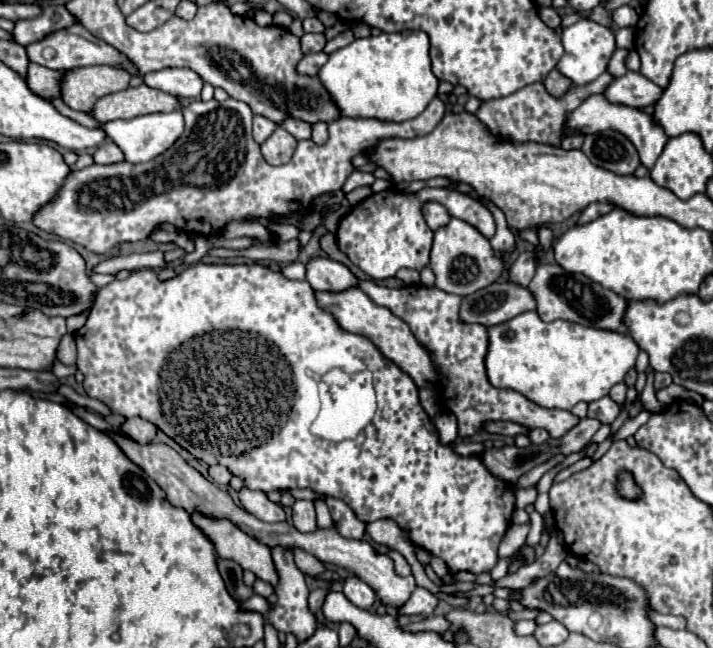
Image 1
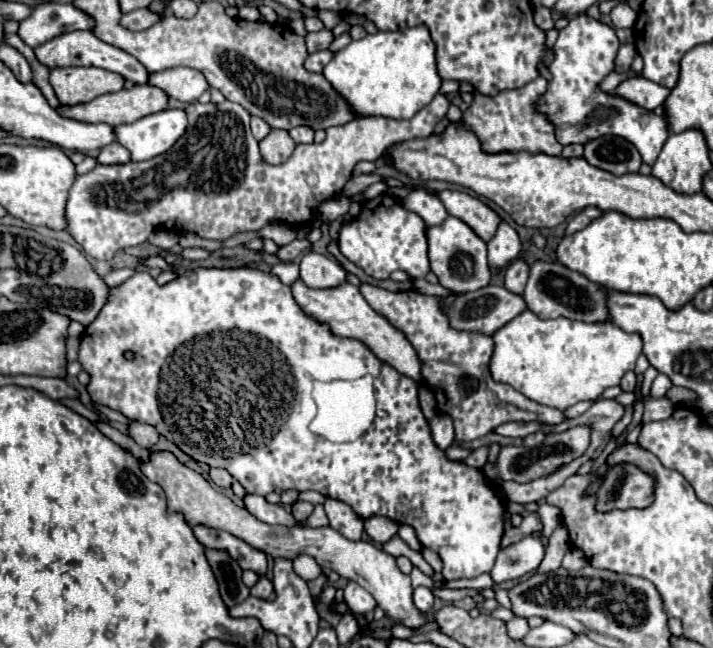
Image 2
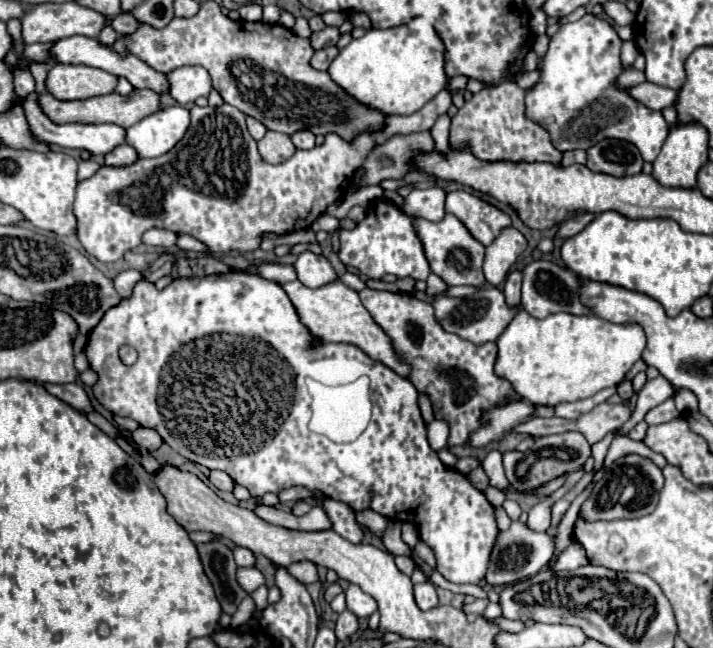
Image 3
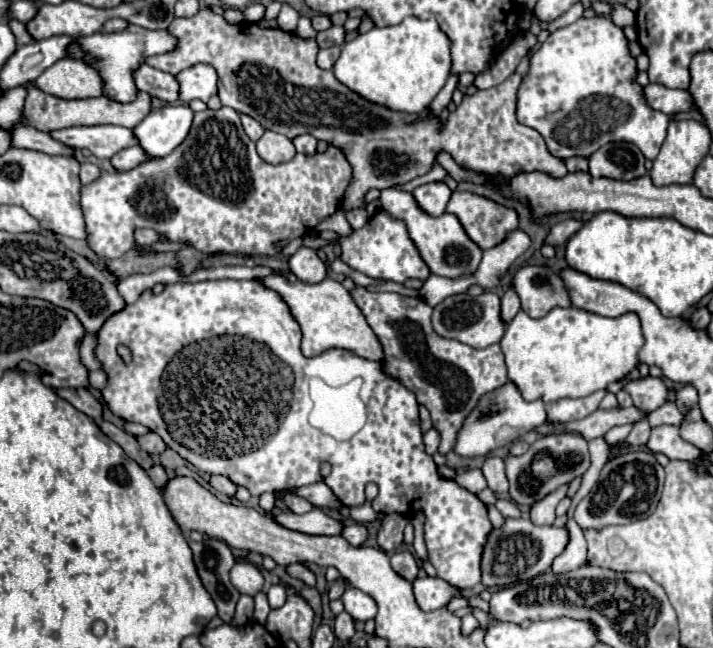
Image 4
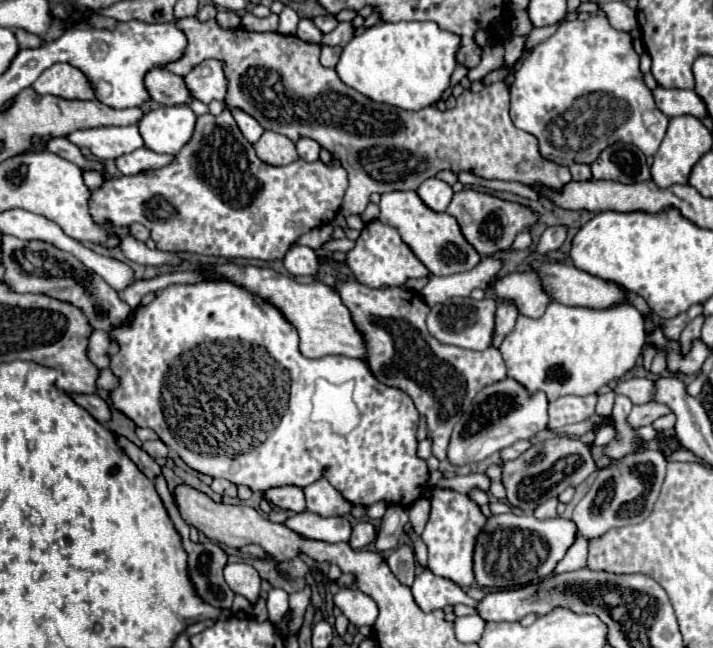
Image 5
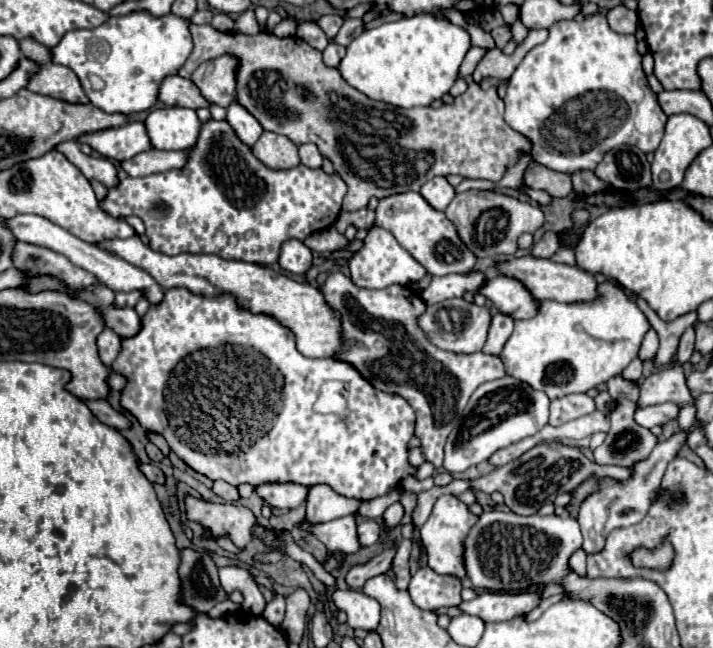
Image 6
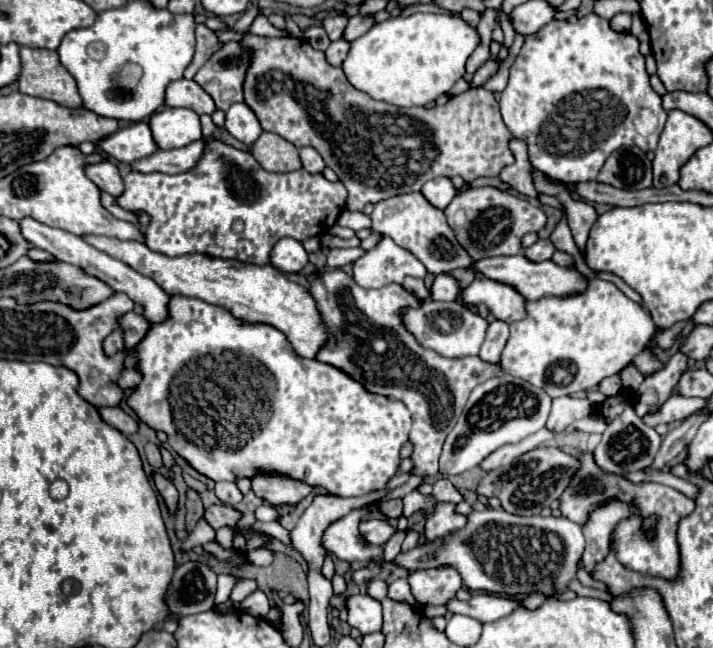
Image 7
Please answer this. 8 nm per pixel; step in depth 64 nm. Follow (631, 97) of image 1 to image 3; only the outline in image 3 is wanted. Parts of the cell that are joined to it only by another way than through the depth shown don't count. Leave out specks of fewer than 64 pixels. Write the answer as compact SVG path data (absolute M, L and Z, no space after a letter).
M644 82L644 84L640 84L640 86L630 88L630 94L632 94L638 102L642 102L644 106L648 106L650 110L670 108L670 106L674 106L676 100L678 100L678 90L664 88L664 86L652 84L652 82Z

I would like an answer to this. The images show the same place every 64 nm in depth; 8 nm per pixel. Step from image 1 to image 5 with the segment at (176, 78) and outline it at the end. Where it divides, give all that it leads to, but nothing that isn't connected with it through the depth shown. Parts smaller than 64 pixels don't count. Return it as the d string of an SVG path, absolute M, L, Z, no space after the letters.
M206 60L198 64L188 76L184 76L184 80L196 100L204 104L218 100L224 104L228 80L224 76L224 64L220 64L220 60Z

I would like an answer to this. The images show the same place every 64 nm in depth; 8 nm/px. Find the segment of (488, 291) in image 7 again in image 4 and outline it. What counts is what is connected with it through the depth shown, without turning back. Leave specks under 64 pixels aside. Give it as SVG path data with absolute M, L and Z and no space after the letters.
M542 266L520 268L512 276L510 286L516 290L522 310L532 318L542 318L546 312L550 312L556 306L562 308L572 306L564 282L550 268Z

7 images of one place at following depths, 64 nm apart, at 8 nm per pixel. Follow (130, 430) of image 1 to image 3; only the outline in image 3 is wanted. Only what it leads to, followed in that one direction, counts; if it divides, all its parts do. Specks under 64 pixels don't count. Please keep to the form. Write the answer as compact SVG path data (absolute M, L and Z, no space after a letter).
M140 428L136 432L132 432L132 440L134 444L140 448L140 450L148 450L148 452L154 452L160 448L162 444L162 438L156 430L150 430L150 428Z

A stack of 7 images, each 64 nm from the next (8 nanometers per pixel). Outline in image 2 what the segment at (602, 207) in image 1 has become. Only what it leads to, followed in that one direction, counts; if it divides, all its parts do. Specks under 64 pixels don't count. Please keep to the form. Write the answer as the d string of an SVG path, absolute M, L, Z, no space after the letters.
M584 208L582 212L578 212L578 214L568 222L566 234L574 234L574 232L586 228L586 226L588 226L592 220L596 220L600 214L602 214L602 212L600 212L598 208Z

